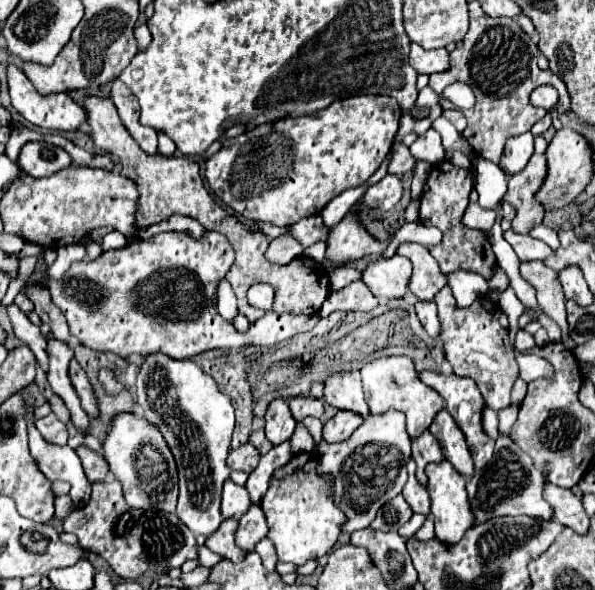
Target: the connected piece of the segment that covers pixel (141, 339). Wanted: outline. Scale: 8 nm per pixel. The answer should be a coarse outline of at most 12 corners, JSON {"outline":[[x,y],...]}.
{"outline":[[162,232],[48,282],[82,346],[182,360],[274,346],[318,316],[240,334],[218,314],[234,250]]}

